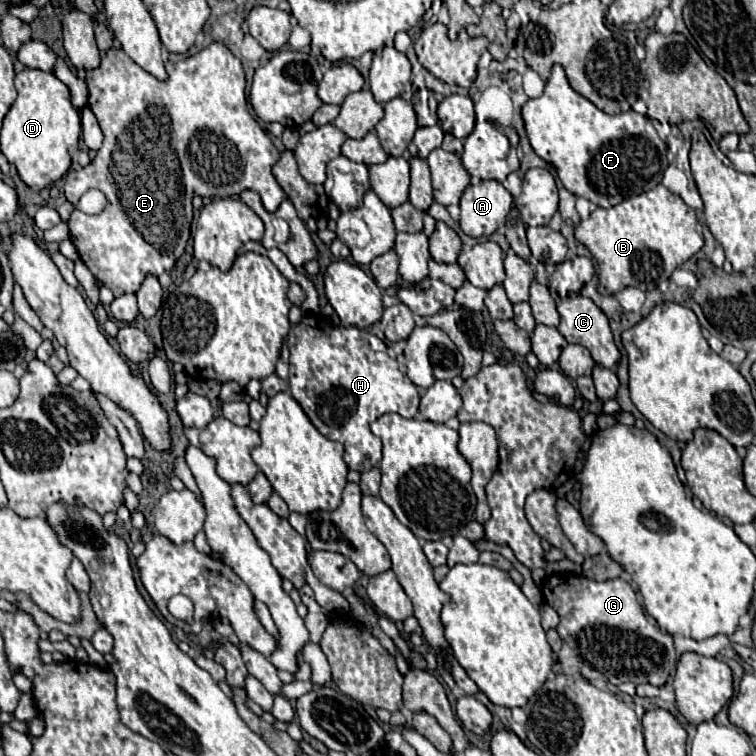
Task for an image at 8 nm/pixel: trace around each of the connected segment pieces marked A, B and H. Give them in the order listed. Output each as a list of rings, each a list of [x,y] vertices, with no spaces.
[[[499,182],[469,184],[461,196],[461,230],[471,238],[491,236],[499,224],[505,224],[512,204],[513,196]]]
[[[659,184],[609,210],[593,210],[587,220],[575,226],[575,238],[591,252],[600,294],[617,294],[629,286],[651,292],[661,282],[667,284],[671,272],[703,248],[703,236],[695,230],[695,224],[695,210]]]
[[[305,314],[301,322],[295,324],[289,332],[289,352],[289,392],[309,416],[313,426],[325,438],[337,440],[345,446],[345,462],[349,470],[367,472],[379,466],[382,442],[369,430],[371,420],[387,412],[397,412],[405,418],[415,418],[419,412],[417,386],[401,372],[399,362],[387,354],[385,342],[367,330],[355,326],[337,326],[321,314]]]

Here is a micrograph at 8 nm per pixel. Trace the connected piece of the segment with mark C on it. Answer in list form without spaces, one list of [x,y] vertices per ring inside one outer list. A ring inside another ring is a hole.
[[[573,294],[569,296],[567,300],[563,300],[559,306],[557,306],[559,314],[561,314],[561,324],[559,324],[559,332],[565,336],[567,342],[571,344],[583,344],[589,348],[593,360],[605,368],[615,368],[619,358],[621,358],[621,352],[617,350],[615,346],[615,340],[613,340],[613,332],[611,332],[611,326],[609,326],[609,318],[605,316],[605,312],[591,300],[591,298],[585,298],[581,294]]]

